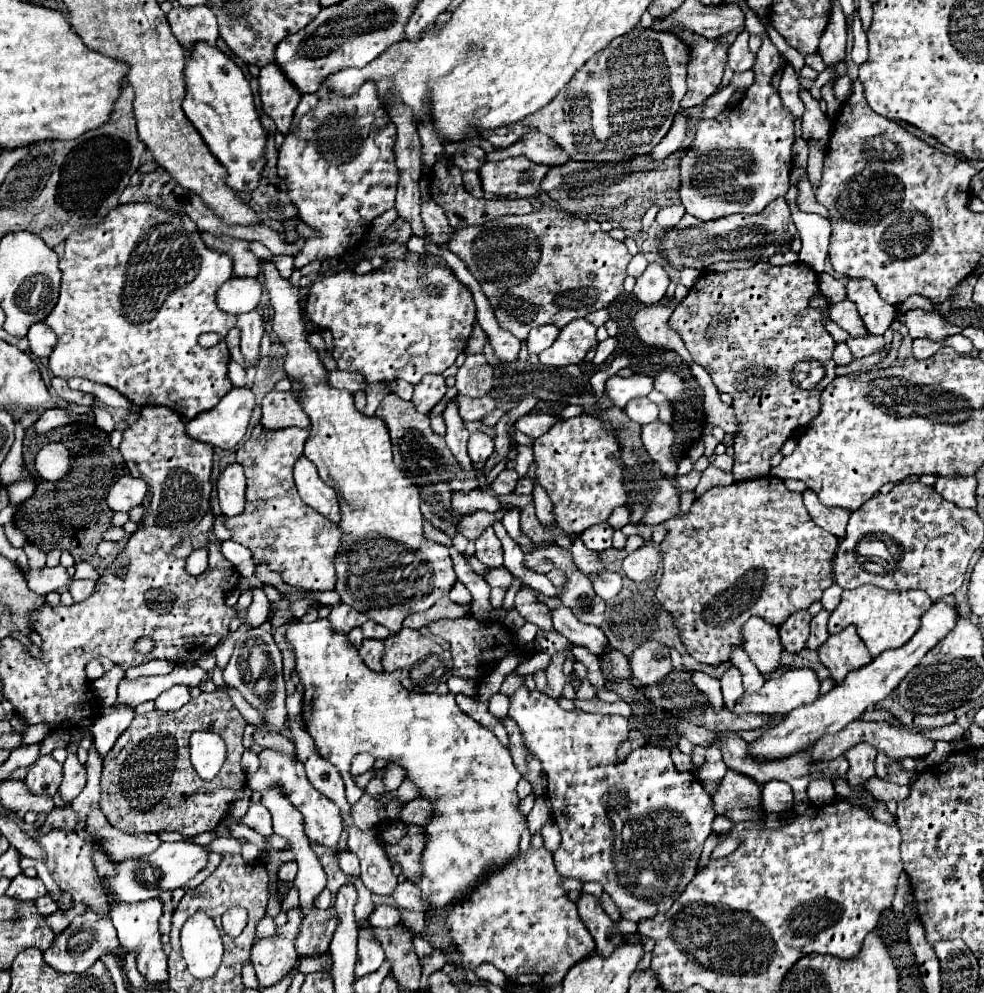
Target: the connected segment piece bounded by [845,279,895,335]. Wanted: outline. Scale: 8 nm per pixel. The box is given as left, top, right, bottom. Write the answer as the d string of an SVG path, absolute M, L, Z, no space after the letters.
M847 279L845 289L847 299L857 305L859 315L867 323L867 331L871 335L883 335L893 321L895 307L881 301L875 285L867 279Z

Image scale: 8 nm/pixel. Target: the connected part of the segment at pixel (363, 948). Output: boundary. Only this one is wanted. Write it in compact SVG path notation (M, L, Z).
M371 925L359 927L359 955L355 965L357 977L377 971L383 961L385 961L385 953L379 941L375 939L375 929Z

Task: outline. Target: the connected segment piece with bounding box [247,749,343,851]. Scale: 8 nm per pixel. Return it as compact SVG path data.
M263 749L259 753L259 759L261 759L261 767L259 767L259 771L255 775L247 775L247 785L253 791L269 789L275 783L281 785L283 791L287 793L287 797L291 797L291 803L303 813L303 825L305 825L307 839L311 843L317 843L317 845L323 845L323 847L335 851L337 849L337 843L339 843L339 837L341 837L341 831L343 831L343 821L341 821L339 807L331 799L327 799L323 793L319 793L307 781L303 763L297 757L289 757L289 755L271 751L271 749Z

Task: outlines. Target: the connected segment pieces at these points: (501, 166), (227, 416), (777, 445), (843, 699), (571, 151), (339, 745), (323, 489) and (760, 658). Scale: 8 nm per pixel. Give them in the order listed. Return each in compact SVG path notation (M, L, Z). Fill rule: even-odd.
M521 155L497 163L485 163L479 169L479 177L485 193L493 193L499 197L515 193L529 199L539 193L539 185L549 169L549 165L533 163L531 159Z
M231 389L215 409L185 421L185 433L213 447L233 449L247 431L253 407L255 397L251 389Z
M801 261L783 267L775 267L771 263L755 263L749 269L731 269L727 273L701 275L695 281L695 285L689 289L687 297L675 307L669 319L669 327L677 331L679 337L685 341L693 361L711 373L713 383L721 393L729 393L733 397L733 409L739 427L733 445L735 481L747 481L769 475L771 457L777 451L781 451L783 443L797 429L807 427L819 415L821 391L837 377L835 363L831 359L837 343L825 329L825 319L829 317L829 313L813 309L809 305L811 297L817 291L819 291L817 273ZM803 359L815 359L825 369L825 377L817 383L817 387L809 391L797 387L791 381L791 371Z
M933 603L933 607L921 617L921 627L915 637L899 647L899 649L887 649L879 657L875 657L869 665L851 671L841 683L835 683L829 693L819 697L815 703L807 707L799 707L791 711L777 727L769 729L763 737L755 739L751 743L751 753L759 759L775 759L775 757L789 757L791 753L797 753L809 745L813 745L817 739L825 735L835 735L839 729L843 729L847 723L855 721L863 711L873 709L879 701L889 697L889 693L903 681L903 677L911 671L915 663L919 663L929 649L937 645L941 637L945 637L947 631L953 629L957 617L957 609L943 605L943 603Z
M633 29L623 37L615 37L615 41L607 45L607 49L591 57L591 61L587 61L587 65L583 65L583 69L575 73L575 77L567 83L567 89L563 89L563 93L559 93L559 97L555 97L551 105L539 109L539 113L531 113L531 117L525 117L525 121L517 121L515 125L507 125L503 129L481 135L495 147L503 149L523 139L523 135L527 135L529 131L539 131L555 139L555 143L559 143L559 147L565 149L567 155L575 161L627 161L637 155L651 153L659 139L665 137L673 123L673 117L681 109L679 103L687 91L685 75L689 57L689 43L681 41L675 33Z
M315 619L311 623L295 621L285 633L287 645L295 653L295 673L303 683L303 723L313 737L317 751L329 759L341 773L348 803L353 806L364 794L356 792L350 776L351 759L359 753L369 753L375 759L387 759L405 769L405 779L419 781L421 797L433 807L433 815L423 823L425 849L421 853L421 877L415 885L421 889L421 899L429 903L431 911L449 911L455 901L465 897L479 879L491 869L503 867L519 853L521 833L527 829L527 815L519 811L517 783L521 779L513 765L511 753L481 723L471 719L455 703L455 695L415 693L407 691L399 681L399 671L375 673L361 661L357 649L347 641L345 633L333 631L329 619Z
M299 457L295 467L295 485L301 495L301 499L313 507L317 513L325 515L329 521L339 521L339 497L333 487L329 487L325 481L321 481L315 465L307 457Z
M751 617L741 627L741 639L741 647L761 673L771 673L773 669L777 669L783 645L775 625L767 623L761 617Z

